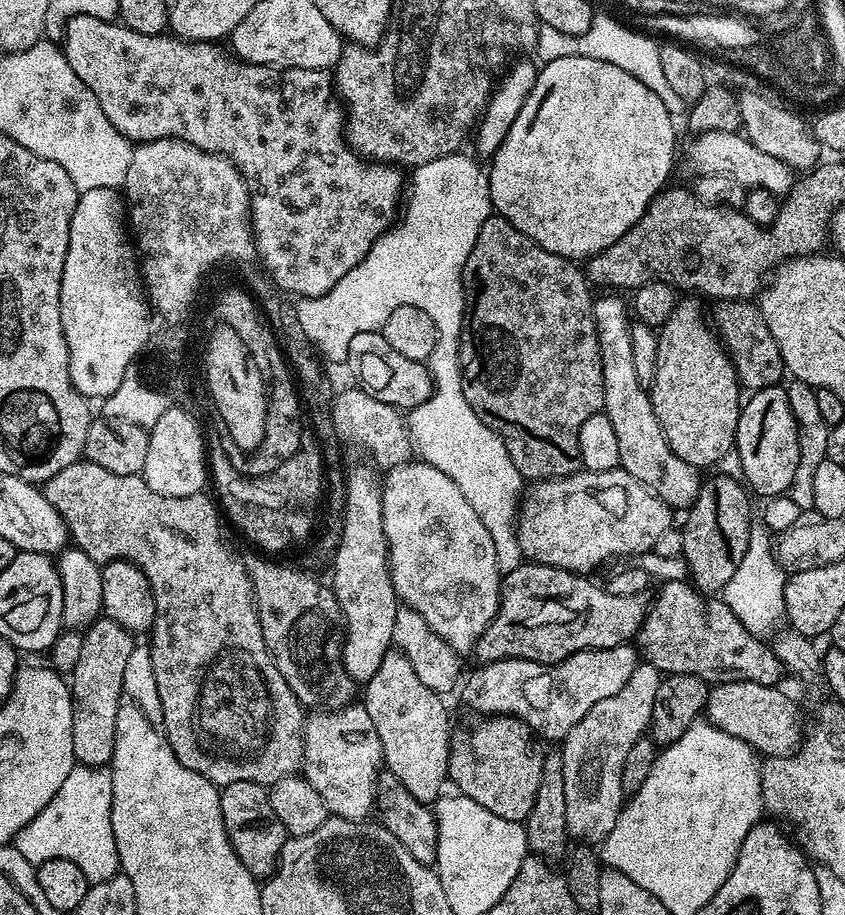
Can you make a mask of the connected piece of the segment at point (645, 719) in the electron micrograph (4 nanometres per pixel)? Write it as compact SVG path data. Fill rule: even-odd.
M637 663L634 674L630 674L630 682L618 690L618 694L610 694L610 698L602 698L570 730L570 734L562 741L562 786L566 789L566 826L569 837L576 842L587 842L599 845L614 830L614 822L618 822L620 809L626 803L626 794L622 790L622 766L625 765L626 754L638 740L649 731L654 710L654 694L658 694L658 686L662 673L653 664Z

